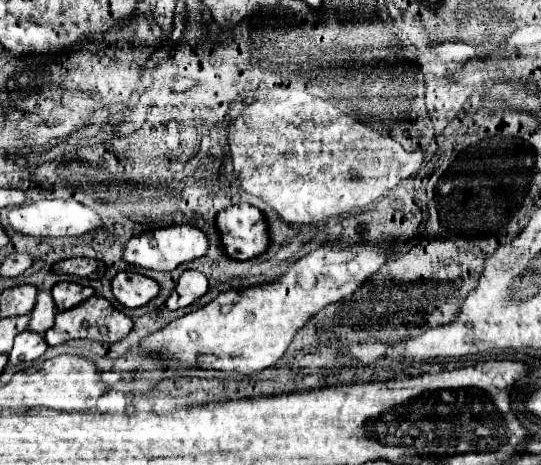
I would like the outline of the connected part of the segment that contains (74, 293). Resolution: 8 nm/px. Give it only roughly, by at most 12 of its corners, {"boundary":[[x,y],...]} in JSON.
{"boundary":[[56,283],[52,287],[56,307],[72,309],[94,295],[80,283]]}

